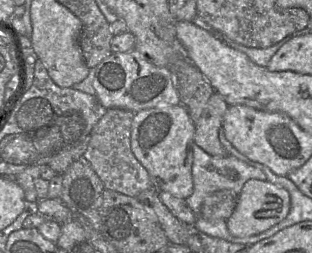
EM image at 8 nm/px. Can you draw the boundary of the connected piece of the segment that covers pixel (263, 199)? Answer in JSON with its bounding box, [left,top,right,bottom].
[227,180,291,237]

